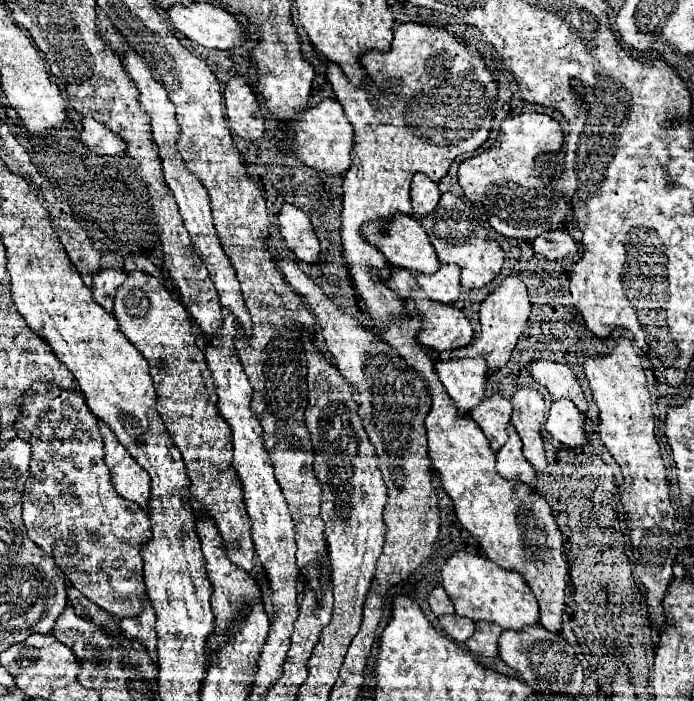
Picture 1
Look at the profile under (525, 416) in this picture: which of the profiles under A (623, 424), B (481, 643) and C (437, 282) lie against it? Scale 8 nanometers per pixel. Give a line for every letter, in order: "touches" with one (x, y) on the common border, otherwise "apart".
A: apart
B: apart
C: apart

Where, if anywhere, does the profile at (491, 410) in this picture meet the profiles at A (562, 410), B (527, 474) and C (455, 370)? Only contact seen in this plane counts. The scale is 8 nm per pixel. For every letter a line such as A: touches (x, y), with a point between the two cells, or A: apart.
A: apart
B: touches (507, 437)
C: touches (476, 404)

